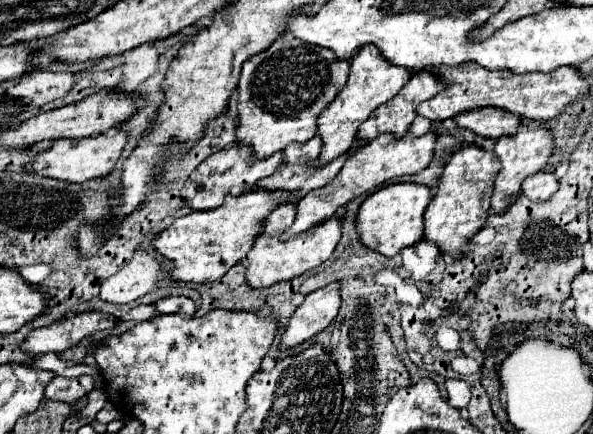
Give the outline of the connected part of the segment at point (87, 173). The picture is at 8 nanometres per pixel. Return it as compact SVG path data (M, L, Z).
M118 128L112 132L104 132L92 138L64 138L64 140L56 140L56 144L48 150L48 152L40 152L32 164L30 170L40 174L40 176L50 176L50 178L58 178L58 180L70 180L70 182L86 182L86 180L94 180L94 178L106 178L118 158L122 156L122 150L128 142L128 134Z

